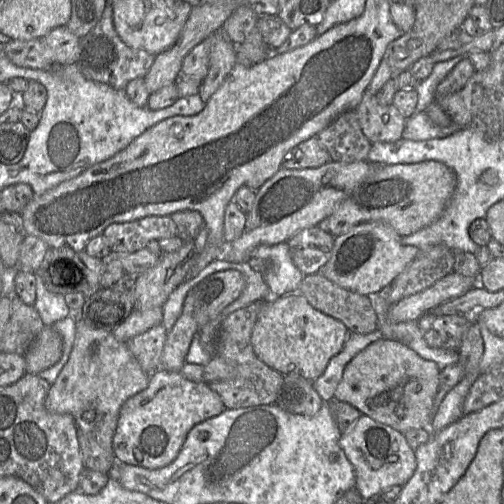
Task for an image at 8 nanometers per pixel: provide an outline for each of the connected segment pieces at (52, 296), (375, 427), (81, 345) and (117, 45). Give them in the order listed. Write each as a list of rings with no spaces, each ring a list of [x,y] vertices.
[[[36,276],[36,298],[34,308],[38,311],[45,327],[51,327],[56,322],[73,316],[68,308],[64,296],[51,292],[45,285],[42,277]]]
[[[364,414],[341,434],[339,445],[355,470],[355,486],[365,501],[376,498],[389,487],[403,487],[417,467],[415,450],[409,446],[404,434]]]
[[[76,320],[76,334],[69,359],[56,380],[51,384],[45,399],[45,407],[54,413],[69,414],[74,419],[89,417],[86,412],[93,408],[96,418],[89,421],[93,437],[103,449],[111,453],[113,437],[122,405],[130,397],[144,390],[148,386],[149,380],[150,375],[142,369],[125,342],[119,341],[112,332],[92,329],[86,326],[82,320]]]
[[[107,2],[96,26],[80,38],[80,57],[77,64],[86,79],[125,91],[126,85],[131,80],[145,77],[154,59],[153,54],[133,49],[121,40],[114,28],[112,5]]]

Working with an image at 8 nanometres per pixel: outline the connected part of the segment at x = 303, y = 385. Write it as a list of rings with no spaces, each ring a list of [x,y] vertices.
[[[290,373],[284,375],[275,404],[291,413],[312,416],[320,411],[323,400],[311,381]]]

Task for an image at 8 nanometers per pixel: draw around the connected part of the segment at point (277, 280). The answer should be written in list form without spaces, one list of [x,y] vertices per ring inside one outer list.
[[[287,242],[259,245],[251,251],[250,257],[271,262],[271,268],[262,274],[271,297],[298,292],[304,275],[295,265]]]

